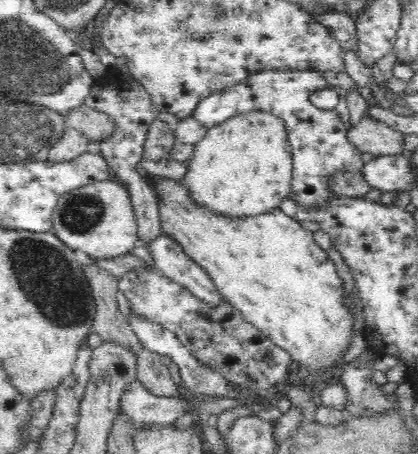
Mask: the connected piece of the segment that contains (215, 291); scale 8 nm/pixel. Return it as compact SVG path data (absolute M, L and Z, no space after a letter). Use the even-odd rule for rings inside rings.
M165 235L152 242L148 248L156 265L172 282L183 286L194 298L212 308L220 308L227 301L220 289L211 281L206 271L181 252L179 246Z

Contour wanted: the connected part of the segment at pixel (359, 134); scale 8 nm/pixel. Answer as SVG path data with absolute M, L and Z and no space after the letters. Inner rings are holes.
M362 119L345 131L347 143L359 152L370 152L376 157L398 155L402 152L401 132L372 121Z

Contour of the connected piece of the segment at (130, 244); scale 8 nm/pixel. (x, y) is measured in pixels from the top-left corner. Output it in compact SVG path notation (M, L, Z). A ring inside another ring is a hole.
M114 181L96 182L64 193L53 210L54 236L81 258L108 261L124 257L138 245L137 222L128 191Z

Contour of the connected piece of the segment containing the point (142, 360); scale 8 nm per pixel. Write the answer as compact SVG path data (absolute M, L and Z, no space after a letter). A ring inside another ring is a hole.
M142 349L138 352L135 379L150 394L158 397L180 396L178 386L170 377L168 367L160 361L160 355Z

